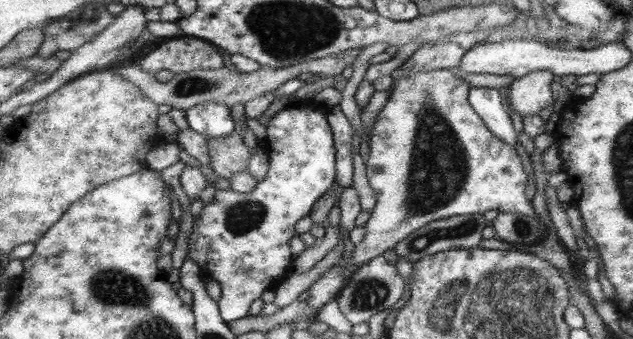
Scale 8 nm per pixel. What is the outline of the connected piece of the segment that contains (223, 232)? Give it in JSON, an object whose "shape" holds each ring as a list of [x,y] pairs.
{"shape":[[[295,103],[272,115],[266,123],[265,145],[269,158],[264,180],[257,181],[250,192],[237,192],[232,188],[216,189],[214,198],[204,204],[193,221],[188,235],[186,255],[194,261],[201,271],[208,273],[210,279],[218,281],[221,294],[217,300],[219,315],[224,322],[235,322],[238,318],[249,316],[251,303],[260,298],[264,289],[274,289],[288,273],[292,261],[288,239],[295,234],[294,226],[298,219],[310,213],[314,201],[322,197],[334,179],[334,135],[328,126],[326,108],[312,103]]]}

